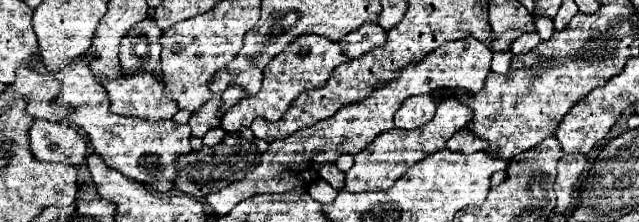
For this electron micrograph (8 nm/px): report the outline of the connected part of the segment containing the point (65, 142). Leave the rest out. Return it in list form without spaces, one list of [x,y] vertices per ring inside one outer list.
[[[36,119],[28,135],[32,155],[40,161],[80,165],[88,155],[88,141],[72,127]]]

